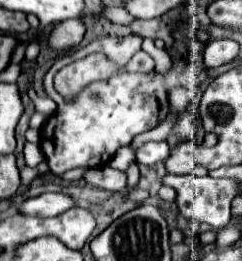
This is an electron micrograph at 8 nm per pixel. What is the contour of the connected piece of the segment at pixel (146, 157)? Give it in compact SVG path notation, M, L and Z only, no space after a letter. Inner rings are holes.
M165 141L145 143L137 151L137 163L141 163L141 165L153 165L157 161L165 161L167 157L169 157L169 145Z

